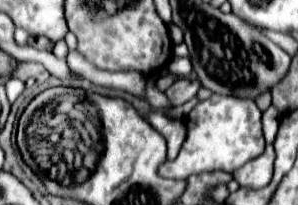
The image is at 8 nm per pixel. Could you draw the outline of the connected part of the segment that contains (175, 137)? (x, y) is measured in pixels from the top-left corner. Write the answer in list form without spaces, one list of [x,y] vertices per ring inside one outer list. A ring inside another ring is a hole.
[[[153,111],[149,117],[149,123],[165,137],[167,141],[167,159],[175,159],[185,137],[187,137],[187,127],[183,123],[183,119],[169,119],[163,113]]]

